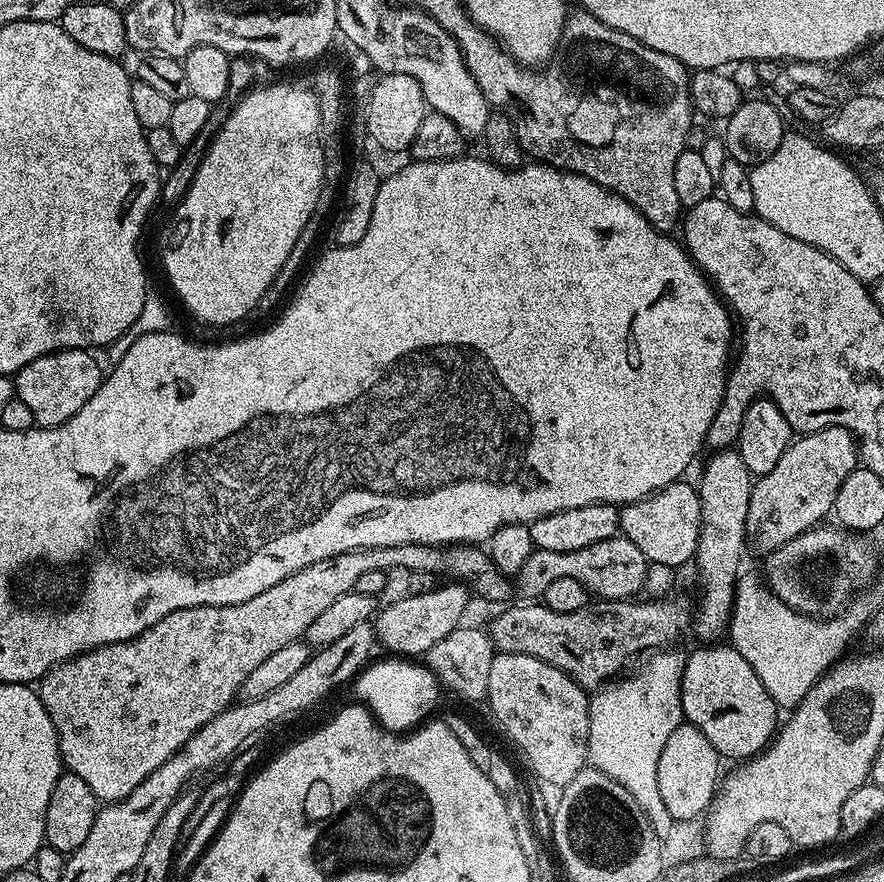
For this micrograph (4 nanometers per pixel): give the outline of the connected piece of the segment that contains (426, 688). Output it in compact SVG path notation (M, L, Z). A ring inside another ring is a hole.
M388 658L369 663L353 683L358 697L377 721L389 732L404 733L419 727L430 713L439 696L442 686L433 672L421 663L404 658Z

